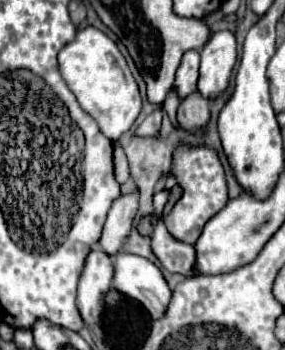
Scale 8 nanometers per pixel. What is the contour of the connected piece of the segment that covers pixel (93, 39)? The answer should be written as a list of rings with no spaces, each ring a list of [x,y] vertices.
[[[87,25],[71,43],[59,51],[59,71],[83,111],[87,111],[99,123],[99,129],[107,139],[117,141],[131,129],[141,113],[141,93],[123,53],[113,39],[109,39],[103,31]]]

